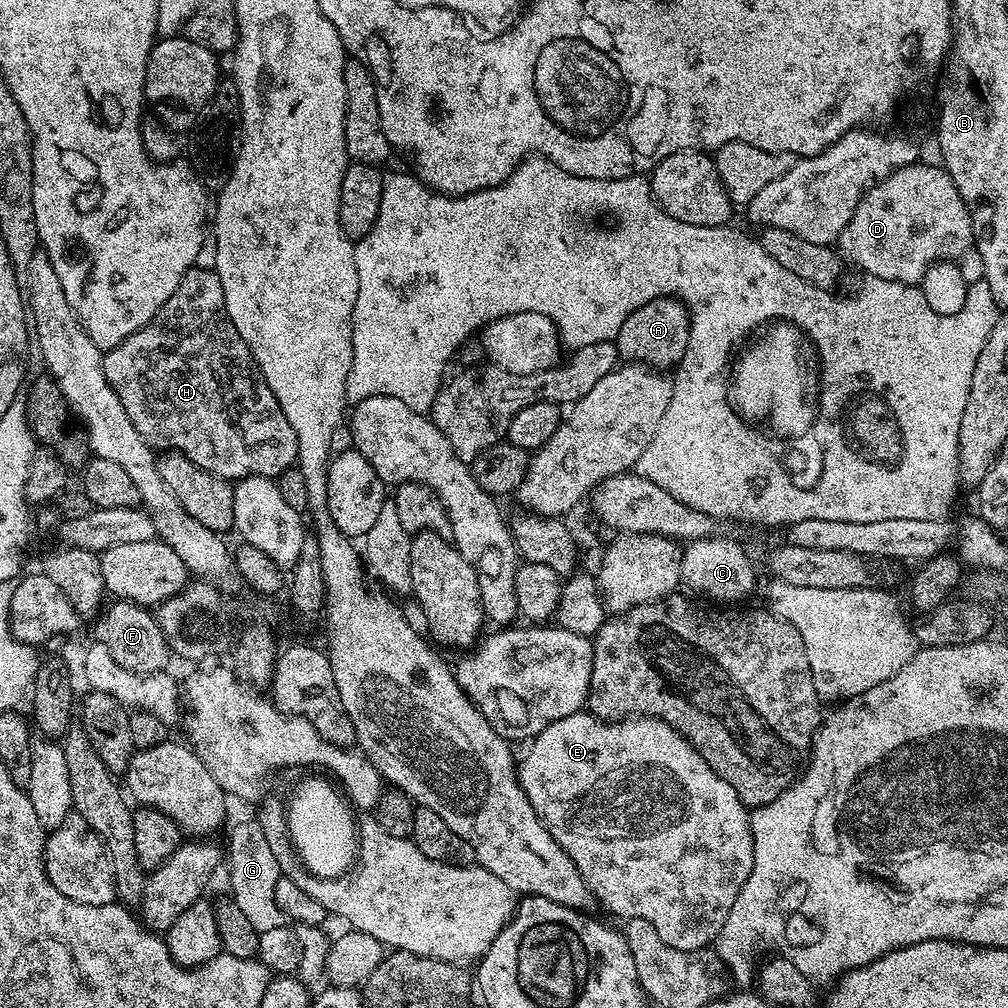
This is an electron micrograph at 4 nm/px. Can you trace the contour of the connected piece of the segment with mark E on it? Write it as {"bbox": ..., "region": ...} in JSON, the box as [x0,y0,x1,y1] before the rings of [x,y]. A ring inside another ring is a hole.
{"bbox":[518,710,754,952],"region":[[[581,710],[570,714],[566,718],[562,718],[558,722],[550,722],[544,729],[527,745],[528,753],[524,756],[524,761],[519,761],[518,775],[520,777],[520,785],[526,794],[526,798],[530,798],[530,806],[534,806],[534,814],[538,814],[538,818],[546,826],[546,830],[558,842],[558,846],[562,846],[562,850],[566,852],[570,859],[574,862],[574,866],[578,868],[578,874],[582,874],[582,878],[586,882],[586,886],[592,891],[593,897],[597,901],[600,900],[613,912],[614,915],[620,916],[624,920],[633,920],[634,918],[646,918],[646,922],[650,922],[650,926],[654,926],[654,930],[658,934],[658,938],[662,938],[662,942],[666,942],[666,946],[674,946],[678,950],[686,950],[687,952],[699,952],[707,949],[709,945],[715,941],[718,933],[722,930],[722,926],[726,922],[726,918],[730,914],[730,910],[734,906],[734,902],[738,898],[738,894],[742,890],[742,886],[746,882],[746,878],[750,878],[752,873],[752,862],[754,860],[754,842],[752,841],[752,821],[750,819],[749,809],[744,807],[743,802],[738,798],[738,794],[734,790],[734,786],[730,786],[730,782],[726,782],[722,778],[718,778],[718,774],[714,774],[714,770],[710,770],[710,766],[706,766],[706,760],[702,758],[702,754],[698,754],[698,750],[694,750],[694,746],[682,734],[678,734],[678,730],[674,730],[661,720],[656,720],[652,716],[634,716],[626,720],[614,720],[605,722],[597,720],[591,712]]]}

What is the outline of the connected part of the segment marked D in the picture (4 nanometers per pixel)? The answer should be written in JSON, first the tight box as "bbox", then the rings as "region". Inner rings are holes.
{"bbox":[838,162,973,286],"region":[[[917,162],[915,164],[907,164],[905,168],[898,169],[894,174],[890,174],[885,180],[879,180],[874,187],[868,189],[868,193],[863,196],[858,202],[858,206],[854,210],[854,218],[850,218],[850,222],[846,222],[846,230],[842,230],[840,239],[838,241],[838,252],[845,261],[853,260],[858,267],[861,268],[861,273],[877,276],[883,280],[890,282],[898,282],[899,284],[910,284],[913,286],[919,285],[923,280],[926,270],[931,264],[935,264],[941,260],[955,261],[956,256],[960,256],[964,251],[973,247],[972,243],[972,219],[968,213],[968,206],[962,194],[958,192],[958,186],[954,186],[954,182],[950,178],[950,174],[945,172],[943,167],[932,164],[924,164],[925,162]]]}

